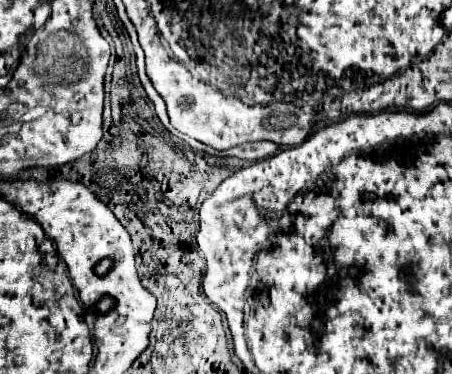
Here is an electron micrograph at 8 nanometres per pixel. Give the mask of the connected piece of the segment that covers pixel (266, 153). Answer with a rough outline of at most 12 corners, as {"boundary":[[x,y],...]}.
{"boundary":[[257,141],[217,151],[197,143],[199,151],[215,157],[231,155],[259,161],[279,151],[273,141]]}

